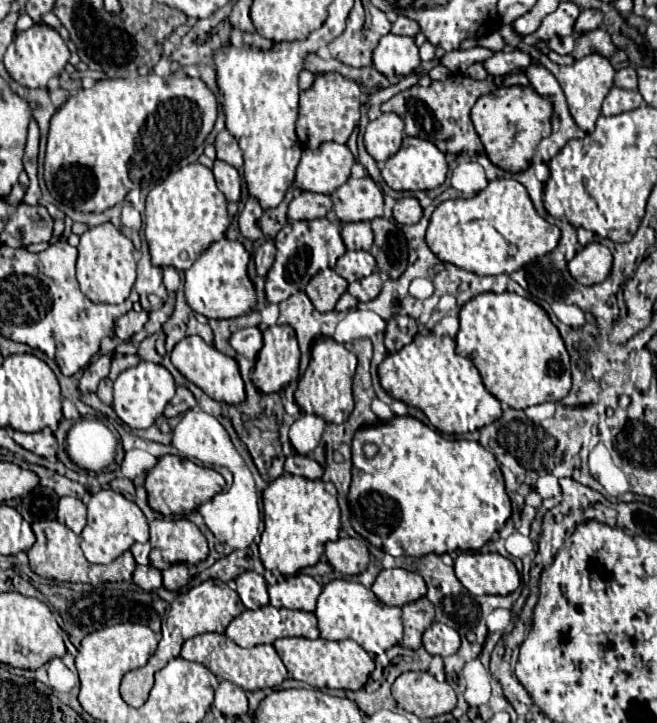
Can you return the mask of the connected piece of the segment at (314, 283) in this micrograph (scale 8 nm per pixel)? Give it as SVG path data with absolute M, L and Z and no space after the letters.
M324 269L310 279L306 293L318 311L332 311L336 301L346 293L348 281L340 277L334 269Z

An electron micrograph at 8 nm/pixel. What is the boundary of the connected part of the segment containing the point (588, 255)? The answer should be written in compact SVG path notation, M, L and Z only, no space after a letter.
M590 243L582 247L574 255L574 259L568 261L568 271L580 285L594 285L604 281L610 273L610 267L612 267L612 255L608 247L600 243Z

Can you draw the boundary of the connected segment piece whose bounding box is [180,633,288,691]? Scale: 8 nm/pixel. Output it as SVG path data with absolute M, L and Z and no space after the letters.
M202 633L192 639L188 639L182 645L180 653L186 661L196 661L208 667L218 679L226 679L244 691L256 691L256 689L266 689L266 687L278 687L286 679L286 667L282 659L278 657L276 649L272 645L256 645L252 649L242 649L238 647L232 639L228 639L222 633Z

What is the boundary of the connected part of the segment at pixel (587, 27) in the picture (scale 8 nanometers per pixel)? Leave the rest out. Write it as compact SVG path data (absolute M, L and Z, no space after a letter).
M584 9L574 25L574 37L578 37L580 33L586 33L586 31L594 31L596 27L602 25L602 11L598 9Z

